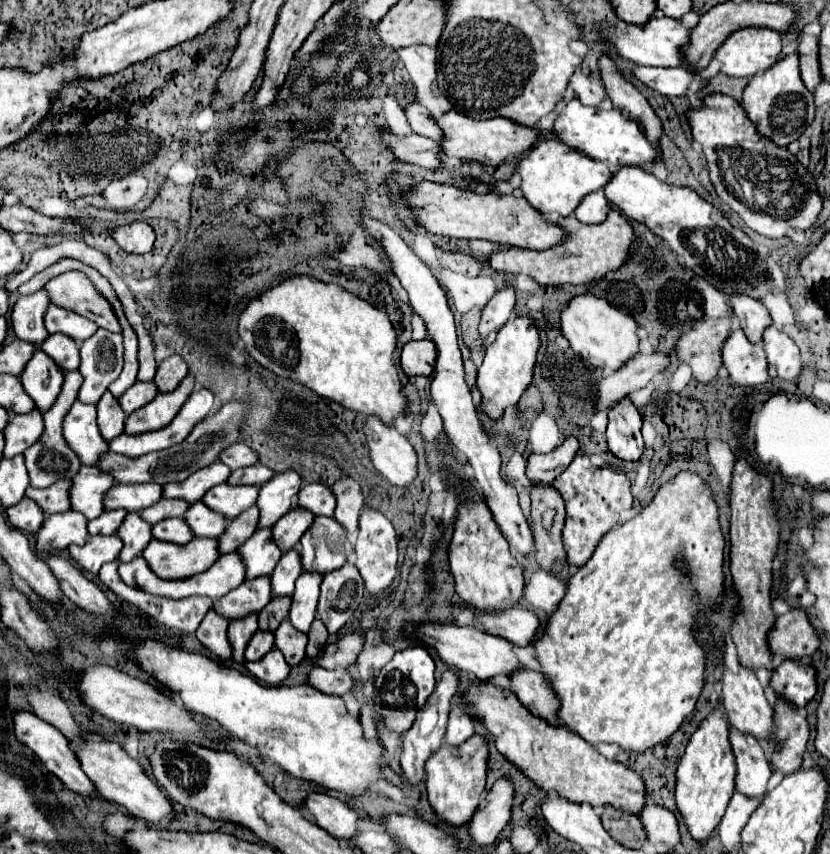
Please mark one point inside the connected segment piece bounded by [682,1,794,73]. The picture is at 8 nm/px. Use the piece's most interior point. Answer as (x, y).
(714, 26)

